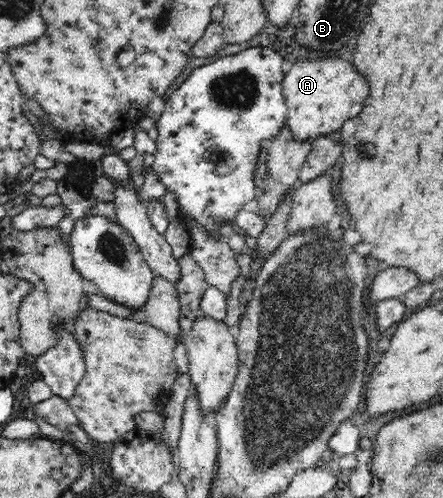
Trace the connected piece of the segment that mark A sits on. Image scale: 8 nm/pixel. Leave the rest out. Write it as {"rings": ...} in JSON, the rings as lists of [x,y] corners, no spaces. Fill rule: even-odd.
{"rings":[[[319,54],[314,59],[295,61],[284,74],[281,87],[287,106],[286,124],[295,139],[311,143],[323,135],[339,131],[343,123],[355,118],[362,111],[369,92],[367,80],[355,71],[351,61],[340,57],[325,58]]]}

